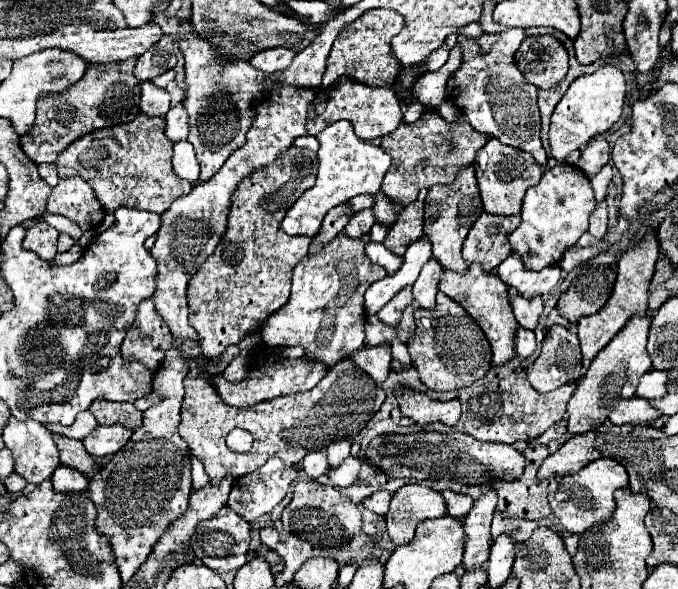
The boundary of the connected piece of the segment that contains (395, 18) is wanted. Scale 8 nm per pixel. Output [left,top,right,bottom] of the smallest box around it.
[323,8,403,88]

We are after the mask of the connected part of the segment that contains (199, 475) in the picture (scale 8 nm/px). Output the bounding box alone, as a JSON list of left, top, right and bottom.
[191,456,209,488]

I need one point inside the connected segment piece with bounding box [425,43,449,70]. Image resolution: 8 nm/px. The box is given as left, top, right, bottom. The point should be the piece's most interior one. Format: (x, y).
(437, 59)

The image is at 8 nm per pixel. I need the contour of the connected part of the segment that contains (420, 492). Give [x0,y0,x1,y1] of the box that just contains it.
[385,484,445,544]

